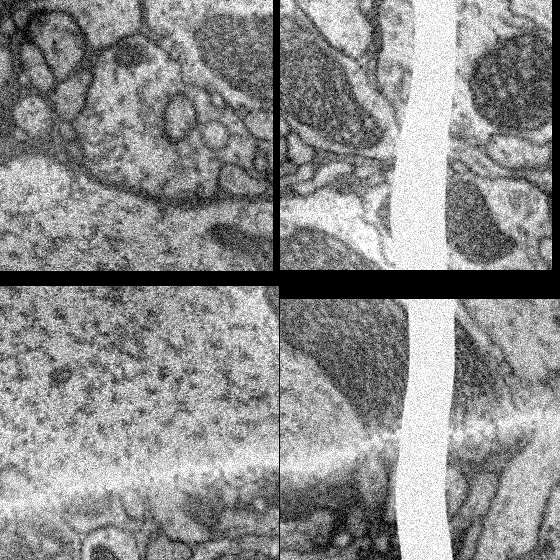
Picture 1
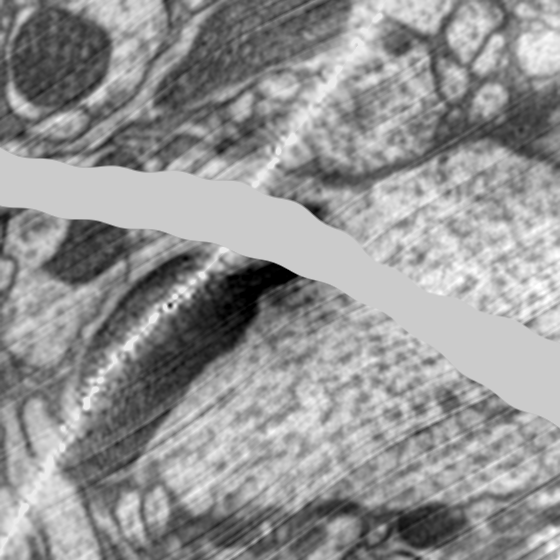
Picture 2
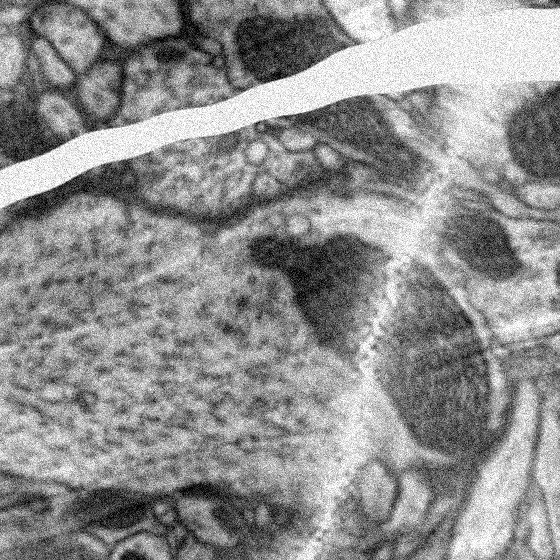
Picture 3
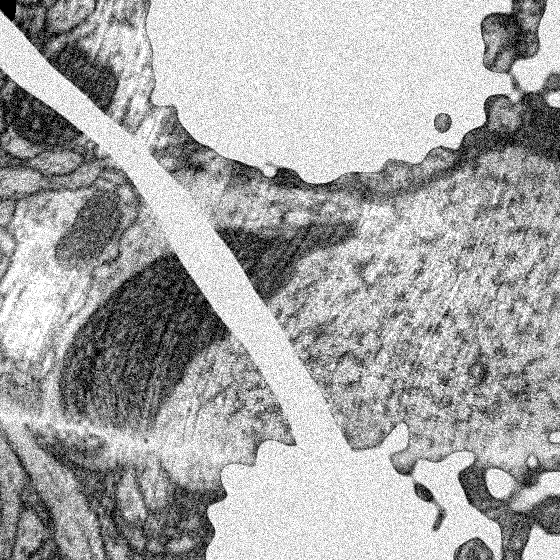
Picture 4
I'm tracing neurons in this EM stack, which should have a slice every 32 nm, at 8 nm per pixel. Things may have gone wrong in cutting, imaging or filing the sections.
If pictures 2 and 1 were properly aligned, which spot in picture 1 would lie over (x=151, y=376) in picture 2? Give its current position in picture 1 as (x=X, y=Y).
(x=367, y=369)

